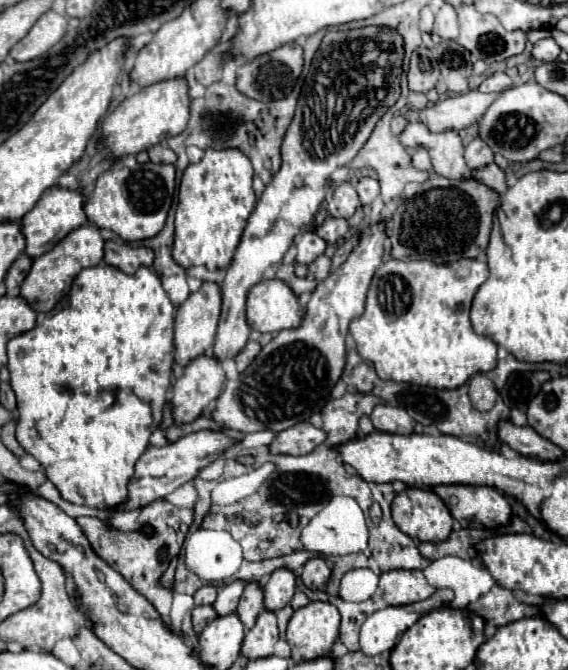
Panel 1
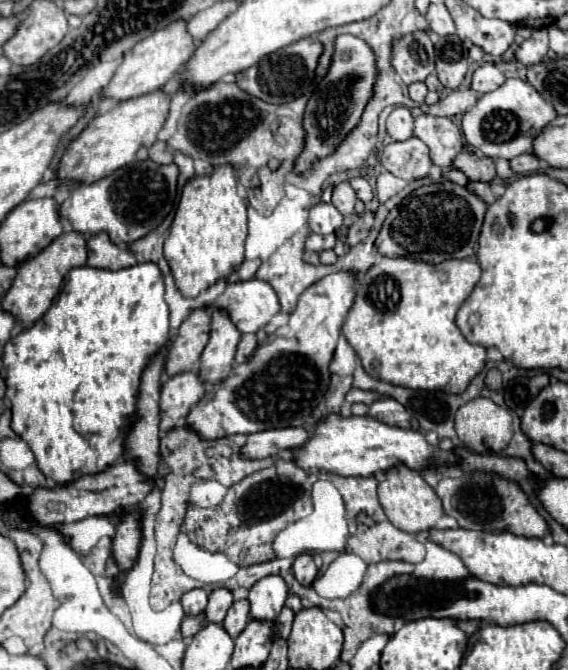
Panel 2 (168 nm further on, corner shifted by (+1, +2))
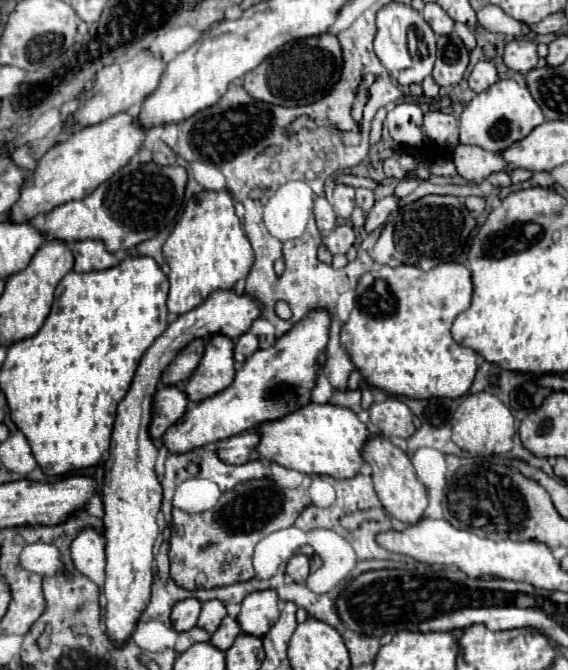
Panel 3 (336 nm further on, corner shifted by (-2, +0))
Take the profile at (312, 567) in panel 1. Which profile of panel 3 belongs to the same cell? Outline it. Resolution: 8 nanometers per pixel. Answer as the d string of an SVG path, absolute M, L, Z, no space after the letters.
M295 555L289 559L287 563L287 575L293 577L293 581L297 583L305 583L307 577L309 577L311 569L309 569L309 557L307 555Z

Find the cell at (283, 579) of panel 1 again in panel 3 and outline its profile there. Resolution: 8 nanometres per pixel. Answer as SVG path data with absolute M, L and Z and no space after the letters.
M273 589L249 593L243 599L241 611L237 615L241 631L257 637L263 637L277 619L279 619L279 597Z

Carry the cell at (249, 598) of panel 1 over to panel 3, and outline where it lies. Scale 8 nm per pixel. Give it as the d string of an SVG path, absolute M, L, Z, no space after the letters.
M227 615L227 617L223 619L223 623L219 625L219 629L211 635L211 643L213 643L215 647L227 651L227 649L233 645L233 641L237 639L239 633L241 633L239 621L237 621L235 617L229 617L229 615Z

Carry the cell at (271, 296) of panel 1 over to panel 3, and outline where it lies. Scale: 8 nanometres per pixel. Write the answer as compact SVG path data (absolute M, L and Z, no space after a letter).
M233 289L211 293L199 307L179 315L167 331L155 339L155 343L145 351L137 373L133 377L131 389L117 407L111 451L105 461L105 483L103 483L103 507L105 507L105 553L107 553L107 577L103 593L107 597L107 635L119 645L131 637L131 631L141 617L153 583L153 547L159 537L157 515L161 509L163 489L155 473L157 445L149 435L151 417L153 417L153 397L165 367L173 357L193 339L209 339L215 333L227 335L231 339L241 337L249 331L253 321L259 319L263 305L247 293L235 293Z

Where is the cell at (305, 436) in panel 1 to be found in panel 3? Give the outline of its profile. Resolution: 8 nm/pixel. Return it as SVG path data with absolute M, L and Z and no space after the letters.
M247 431L243 435L235 435L227 439L227 445L219 449L219 457L229 465L243 465L255 453L261 437L257 431Z

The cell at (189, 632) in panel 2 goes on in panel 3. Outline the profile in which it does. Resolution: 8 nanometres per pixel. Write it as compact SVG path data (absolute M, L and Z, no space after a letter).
M183 631L183 633L179 633L179 637L177 637L177 645L175 645L175 651L183 653L183 651L187 651L187 649L189 649L193 643L197 643L197 639L193 639L191 631Z

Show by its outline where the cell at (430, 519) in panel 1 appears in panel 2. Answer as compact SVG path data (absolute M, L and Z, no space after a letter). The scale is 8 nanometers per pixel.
M398 463L396 467L386 471L384 481L378 483L378 499L382 503L384 513L388 515L388 519L400 527L402 531L408 533L416 533L416 531L428 531L430 527L436 525L436 521L442 517L442 503L438 499L438 495L434 493L434 489L422 479L422 475L402 463Z

